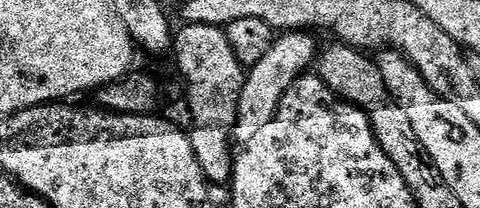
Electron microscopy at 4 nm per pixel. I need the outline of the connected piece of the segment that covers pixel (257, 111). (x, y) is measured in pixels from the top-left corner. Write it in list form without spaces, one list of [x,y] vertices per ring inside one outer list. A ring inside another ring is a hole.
[[[288,30],[277,35],[274,46],[270,46],[270,51],[262,57],[262,62],[258,62],[254,67],[247,69],[244,77],[244,85],[240,91],[240,101],[238,102],[238,114],[236,115],[235,139],[246,142],[274,118],[286,90],[293,84],[299,76],[305,75],[308,68],[313,67],[318,56],[316,40],[304,30]]]

